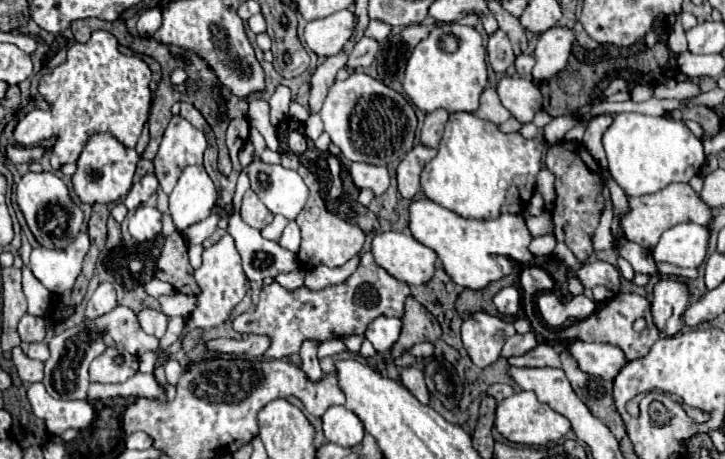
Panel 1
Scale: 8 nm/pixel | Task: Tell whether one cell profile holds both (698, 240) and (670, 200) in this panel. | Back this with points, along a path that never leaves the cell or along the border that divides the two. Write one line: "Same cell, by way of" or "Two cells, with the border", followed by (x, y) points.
Two cells, with the border (651, 251), (658, 244), (660, 236), (668, 228), (672, 228), (676, 224), (684, 222), (707, 224), (712, 222)

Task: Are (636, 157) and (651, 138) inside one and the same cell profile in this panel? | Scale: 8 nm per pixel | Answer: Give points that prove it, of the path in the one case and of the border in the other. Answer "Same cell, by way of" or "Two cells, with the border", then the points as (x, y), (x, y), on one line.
Same cell, by way of (645, 149)

